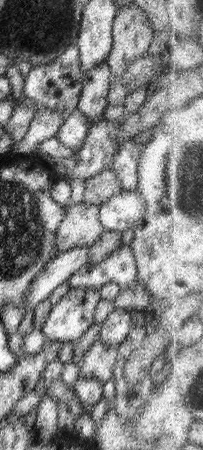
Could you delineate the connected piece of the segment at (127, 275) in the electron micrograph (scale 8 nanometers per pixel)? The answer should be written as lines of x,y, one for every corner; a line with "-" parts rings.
120,245
118,250
100,263
100,267
88,267
88,287
100,290
106,283
117,283
122,293
140,284
136,261
128,245

